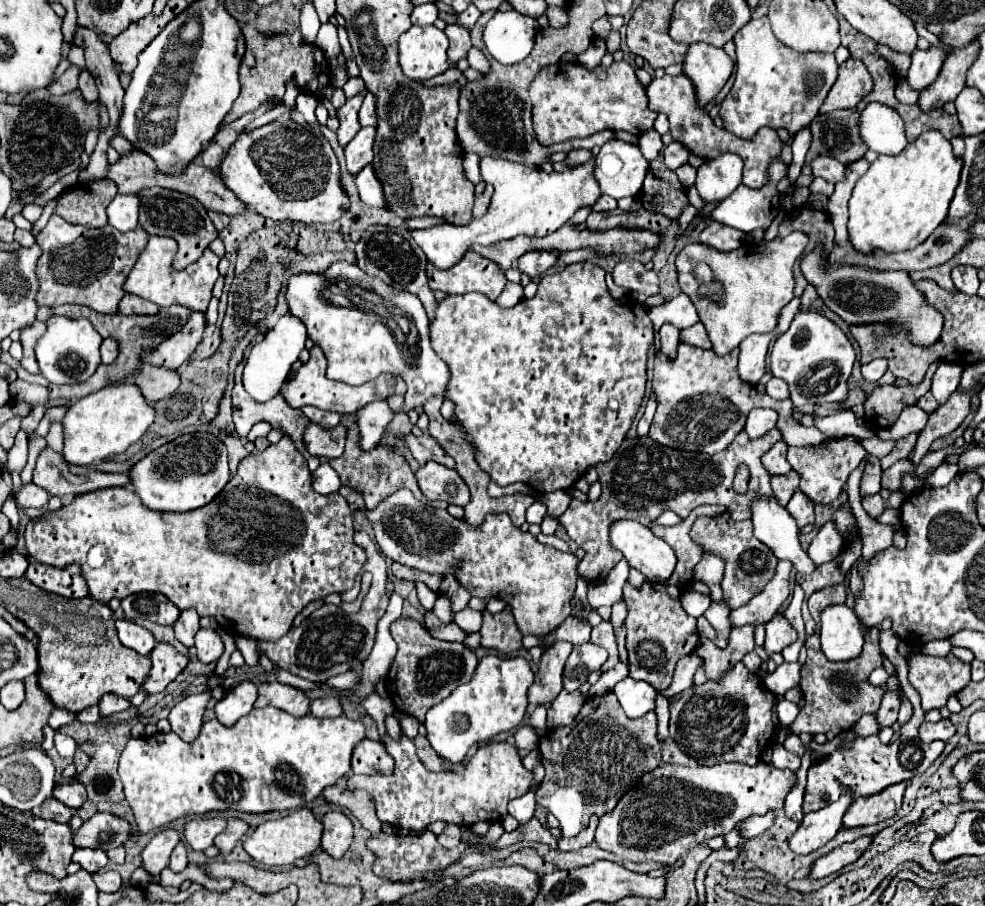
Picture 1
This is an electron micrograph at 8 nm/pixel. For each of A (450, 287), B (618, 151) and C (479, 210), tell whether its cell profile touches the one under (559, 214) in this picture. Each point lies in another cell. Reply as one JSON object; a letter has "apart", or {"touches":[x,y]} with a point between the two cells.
{"A":{"touches":[451,266]},"B":{"touches":[595,178]},"C":{"touches":[489,202]}}

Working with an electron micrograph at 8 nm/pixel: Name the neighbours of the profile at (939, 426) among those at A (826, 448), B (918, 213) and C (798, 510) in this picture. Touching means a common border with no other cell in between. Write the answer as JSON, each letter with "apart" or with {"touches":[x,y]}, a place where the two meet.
{"A":"apart","B":"apart","C":"apart"}

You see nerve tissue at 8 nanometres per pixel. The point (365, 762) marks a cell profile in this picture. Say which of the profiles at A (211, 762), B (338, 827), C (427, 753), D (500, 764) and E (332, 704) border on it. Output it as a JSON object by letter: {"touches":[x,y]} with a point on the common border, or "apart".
{"A":{"touches":[353,752]},"B":"apart","C":"apart","D":{"touches":[382,773]},"E":"apart"}

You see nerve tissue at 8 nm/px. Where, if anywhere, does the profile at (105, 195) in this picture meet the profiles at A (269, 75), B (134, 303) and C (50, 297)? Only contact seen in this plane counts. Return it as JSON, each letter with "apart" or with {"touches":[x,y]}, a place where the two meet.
{"A":"apart","B":"apart","C":{"touches":[79,224]}}

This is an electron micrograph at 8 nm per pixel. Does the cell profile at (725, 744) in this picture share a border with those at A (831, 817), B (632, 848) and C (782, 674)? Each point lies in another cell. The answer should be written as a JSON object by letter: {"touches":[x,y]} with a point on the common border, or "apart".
{"A":"apart","B":{"touches":[729,762]},"C":{"touches":[767,688]}}

